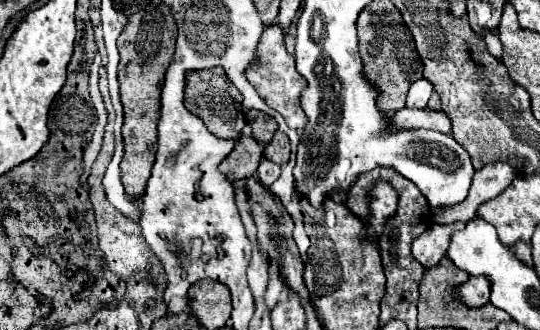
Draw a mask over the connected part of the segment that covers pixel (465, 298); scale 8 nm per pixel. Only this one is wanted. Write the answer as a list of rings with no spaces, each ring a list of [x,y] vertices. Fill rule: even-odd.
[[[470,277],[466,283],[460,283],[454,291],[454,299],[458,299],[466,307],[482,307],[488,303],[490,283],[486,279]]]

